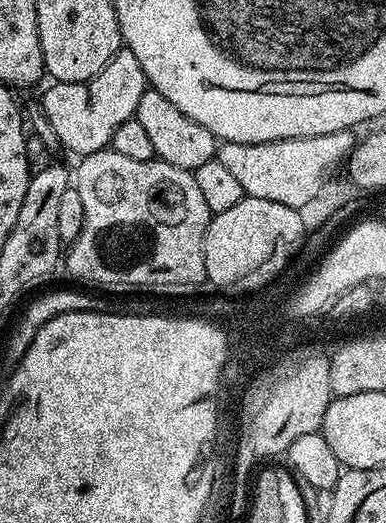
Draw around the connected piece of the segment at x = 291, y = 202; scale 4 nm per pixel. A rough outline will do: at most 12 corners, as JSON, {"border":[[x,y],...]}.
{"border":[[353,130],[219,142],[243,196],[299,209],[356,146]]}

